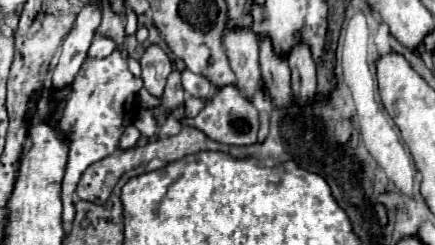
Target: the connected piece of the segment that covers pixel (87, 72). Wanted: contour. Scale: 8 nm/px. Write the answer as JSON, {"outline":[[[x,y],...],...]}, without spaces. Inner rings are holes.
{"outline":[[[116,49],[116,53],[94,59],[86,57],[82,63],[74,83],[72,83],[72,97],[64,103],[64,113],[60,125],[68,125],[68,139],[70,139],[70,153],[66,175],[62,181],[62,203],[64,203],[64,223],[72,223],[74,217],[74,201],[72,195],[82,173],[96,161],[112,155],[116,151],[118,139],[122,137],[124,129],[134,123],[138,115],[138,91],[142,89],[142,79],[134,77],[128,69],[128,57]]]}

